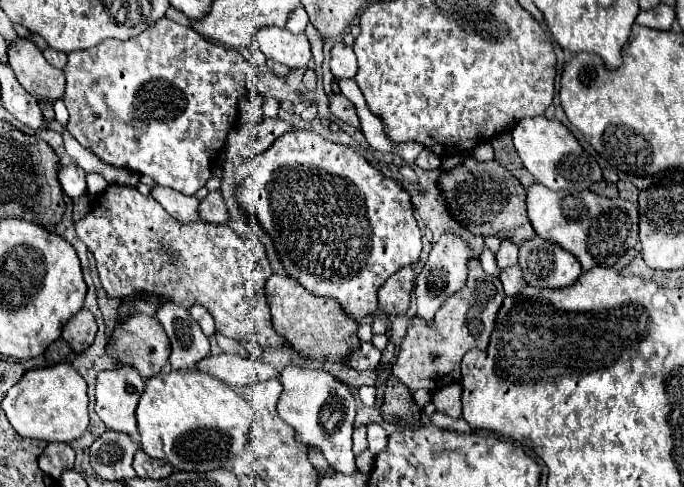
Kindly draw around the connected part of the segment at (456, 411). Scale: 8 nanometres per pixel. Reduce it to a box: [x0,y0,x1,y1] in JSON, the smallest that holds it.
[431,384,461,418]

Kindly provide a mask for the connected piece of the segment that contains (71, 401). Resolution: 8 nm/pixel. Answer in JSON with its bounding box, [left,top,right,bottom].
[3,364,89,442]

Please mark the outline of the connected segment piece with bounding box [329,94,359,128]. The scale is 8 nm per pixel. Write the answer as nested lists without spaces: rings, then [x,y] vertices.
[[[333,94],[329,98],[329,110],[331,114],[335,114],[339,120],[359,128],[359,118],[355,114],[355,108],[351,106],[351,102],[347,102],[347,98],[343,98],[343,94]]]

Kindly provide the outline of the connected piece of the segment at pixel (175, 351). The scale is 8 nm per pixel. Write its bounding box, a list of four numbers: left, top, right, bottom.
[155,302,209,368]

